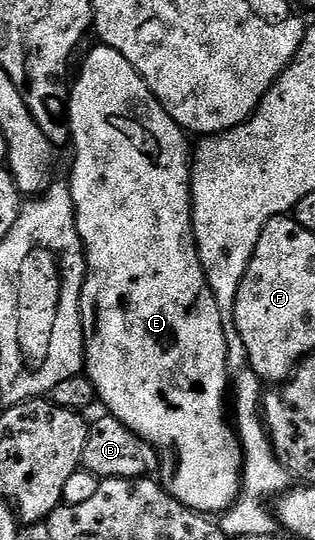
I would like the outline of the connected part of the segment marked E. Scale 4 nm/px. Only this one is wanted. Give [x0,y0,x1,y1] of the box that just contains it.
[67,46,241,514]

